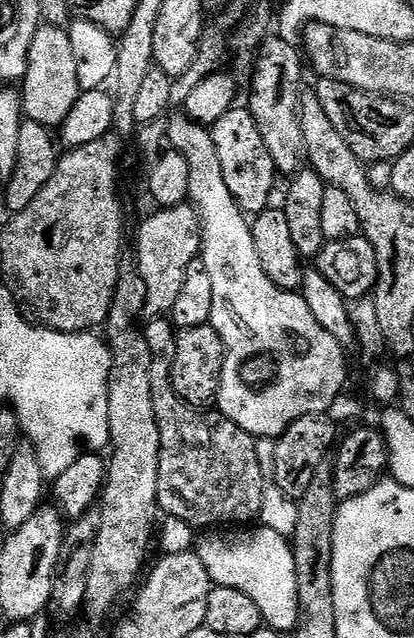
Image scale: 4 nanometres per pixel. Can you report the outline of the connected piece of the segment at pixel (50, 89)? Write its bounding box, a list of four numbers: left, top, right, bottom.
[21,25,81,128]

